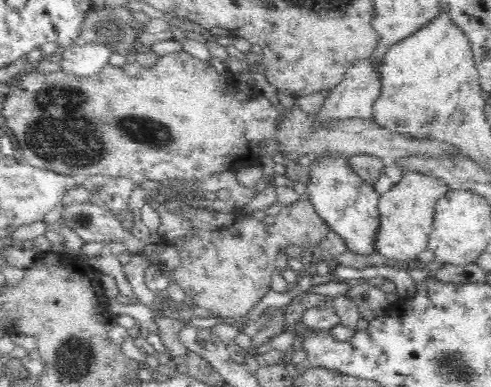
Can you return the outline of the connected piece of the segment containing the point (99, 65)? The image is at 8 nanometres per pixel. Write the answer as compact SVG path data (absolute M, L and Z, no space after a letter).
M77 43L69 48L59 51L62 55L61 71L75 76L76 78L90 78L98 74L104 66L109 64L113 52L110 47L94 43Z

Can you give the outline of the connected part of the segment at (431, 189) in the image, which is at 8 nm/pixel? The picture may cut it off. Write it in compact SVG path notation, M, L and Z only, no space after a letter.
M406 171L388 192L380 196L380 232L377 248L379 254L388 259L412 261L428 249L430 231L433 229L435 208L438 200L446 196L451 188L444 179L426 173Z

